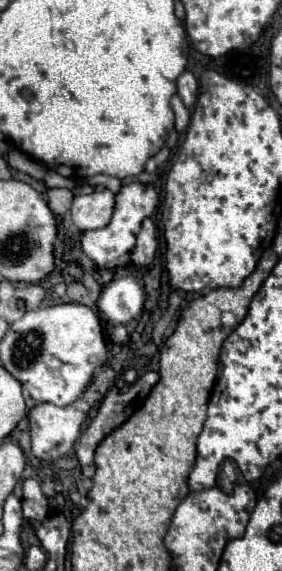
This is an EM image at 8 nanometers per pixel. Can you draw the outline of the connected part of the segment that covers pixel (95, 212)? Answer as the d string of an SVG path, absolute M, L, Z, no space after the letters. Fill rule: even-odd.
M109 189L93 191L89 195L77 195L71 207L71 219L79 231L91 231L105 227L111 219L115 195Z

